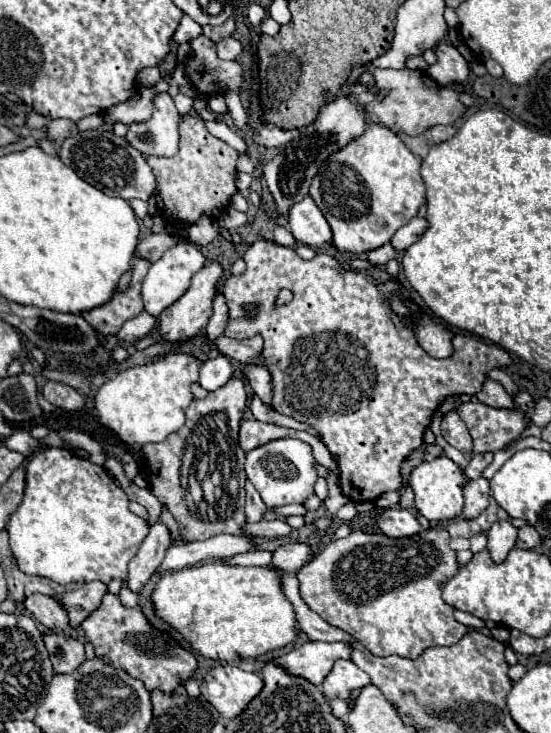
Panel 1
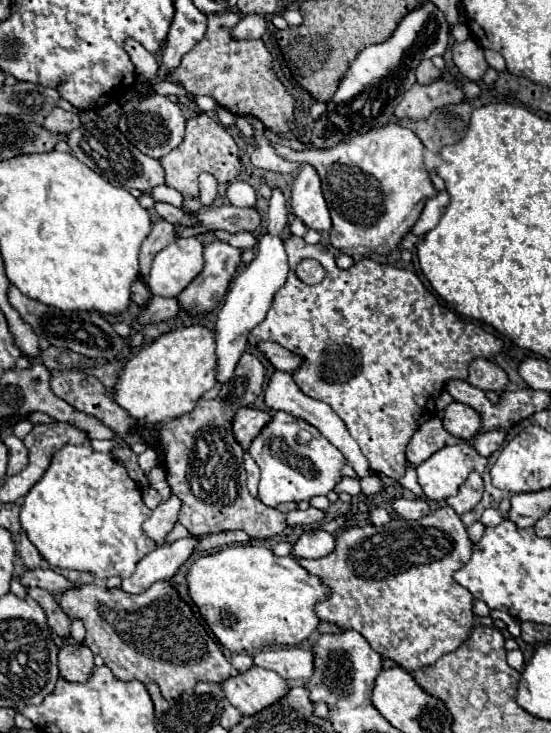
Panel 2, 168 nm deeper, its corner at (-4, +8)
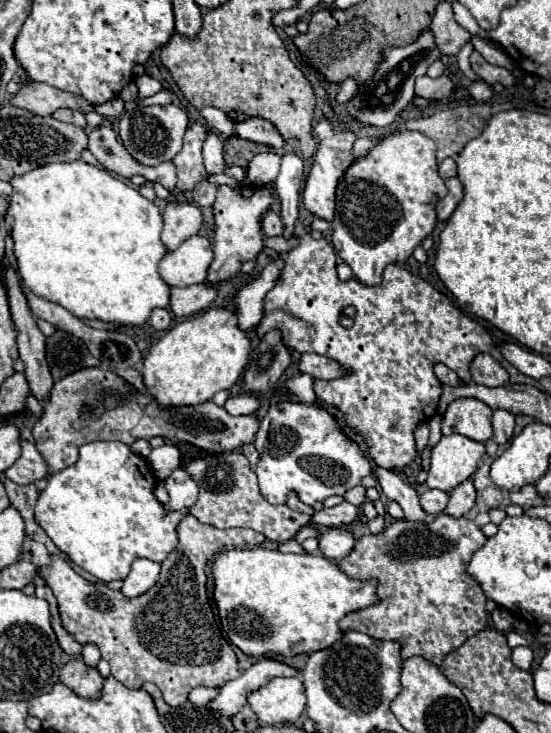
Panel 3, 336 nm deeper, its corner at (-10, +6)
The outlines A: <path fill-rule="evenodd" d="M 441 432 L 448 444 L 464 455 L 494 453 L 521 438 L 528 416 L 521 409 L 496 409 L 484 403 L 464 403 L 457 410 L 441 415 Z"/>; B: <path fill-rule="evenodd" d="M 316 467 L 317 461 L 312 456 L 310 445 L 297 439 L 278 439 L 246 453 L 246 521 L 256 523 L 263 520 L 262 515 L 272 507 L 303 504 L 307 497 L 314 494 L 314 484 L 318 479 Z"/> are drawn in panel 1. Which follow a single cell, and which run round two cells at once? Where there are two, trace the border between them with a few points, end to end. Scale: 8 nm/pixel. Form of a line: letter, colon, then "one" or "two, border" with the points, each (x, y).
A: two, border (457, 410), (457, 415), (465, 424), (472, 439), (472, 454)
B: two, border (247, 482), (254, 487), (263, 502), (269, 507)

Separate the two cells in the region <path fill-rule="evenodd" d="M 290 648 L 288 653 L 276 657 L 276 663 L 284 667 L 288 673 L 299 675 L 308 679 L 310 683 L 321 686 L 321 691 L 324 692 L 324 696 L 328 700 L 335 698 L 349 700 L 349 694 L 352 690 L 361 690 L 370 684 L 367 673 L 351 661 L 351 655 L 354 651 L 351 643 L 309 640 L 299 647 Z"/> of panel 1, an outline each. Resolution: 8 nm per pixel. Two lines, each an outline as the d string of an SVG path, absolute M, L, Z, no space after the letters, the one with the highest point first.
M306 641L299 647L290 647L288 653L276 657L275 661L288 673L308 679L321 686L339 659L351 660L354 651L348 642Z
M339 659L334 663L329 675L324 678L321 691L328 700L335 698L349 700L352 690L361 690L368 684L370 679L367 673L351 660Z

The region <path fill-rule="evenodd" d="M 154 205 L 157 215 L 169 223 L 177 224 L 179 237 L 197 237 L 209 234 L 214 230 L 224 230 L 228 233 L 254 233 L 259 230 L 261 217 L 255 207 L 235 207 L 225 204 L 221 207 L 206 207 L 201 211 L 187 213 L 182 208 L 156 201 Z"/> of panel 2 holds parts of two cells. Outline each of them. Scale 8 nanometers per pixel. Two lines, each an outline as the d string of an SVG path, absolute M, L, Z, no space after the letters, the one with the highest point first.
M156 201L155 203L154 209L158 213L157 215L162 219L168 220L169 223L184 224L188 227L194 227L199 224L197 214L187 213L182 208L179 209L170 205L170 203L163 203L162 201Z
M225 204L221 207L206 207L197 212L199 224L188 227L184 224L177 226L179 237L197 237L209 234L214 230L224 230L228 233L240 234L240 232L254 233L259 230L261 217L255 207L235 207Z

